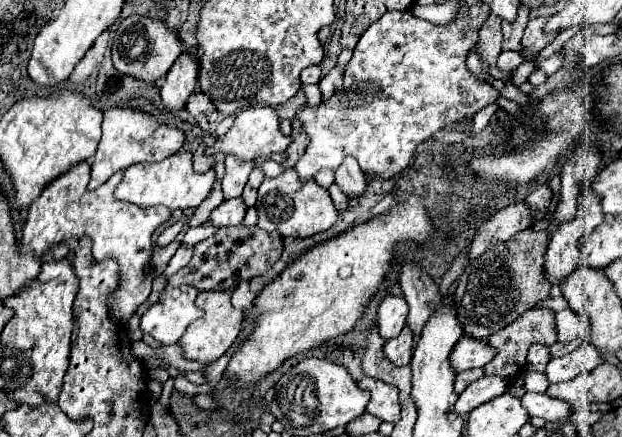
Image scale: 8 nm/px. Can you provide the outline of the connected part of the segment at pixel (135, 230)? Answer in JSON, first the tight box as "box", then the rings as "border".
{"box":[19,163,171,325],"border":[[[89,163],[75,165],[65,173],[65,177],[59,177],[41,193],[41,197],[29,207],[27,219],[23,225],[23,239],[19,245],[21,255],[35,255],[43,257],[49,249],[53,249],[59,243],[69,243],[71,239],[89,237],[93,241],[93,259],[103,261],[105,257],[113,257],[119,263],[119,285],[111,291],[107,297],[109,301],[109,315],[125,325],[133,311],[149,297],[151,293],[151,273],[149,273],[149,261],[151,261],[151,249],[153,231],[169,219],[171,211],[155,205],[141,209],[133,203],[123,203],[113,199],[113,191],[117,187],[117,181],[121,181],[121,173],[113,175],[105,185],[101,185],[95,191],[87,191],[89,183]]]}

